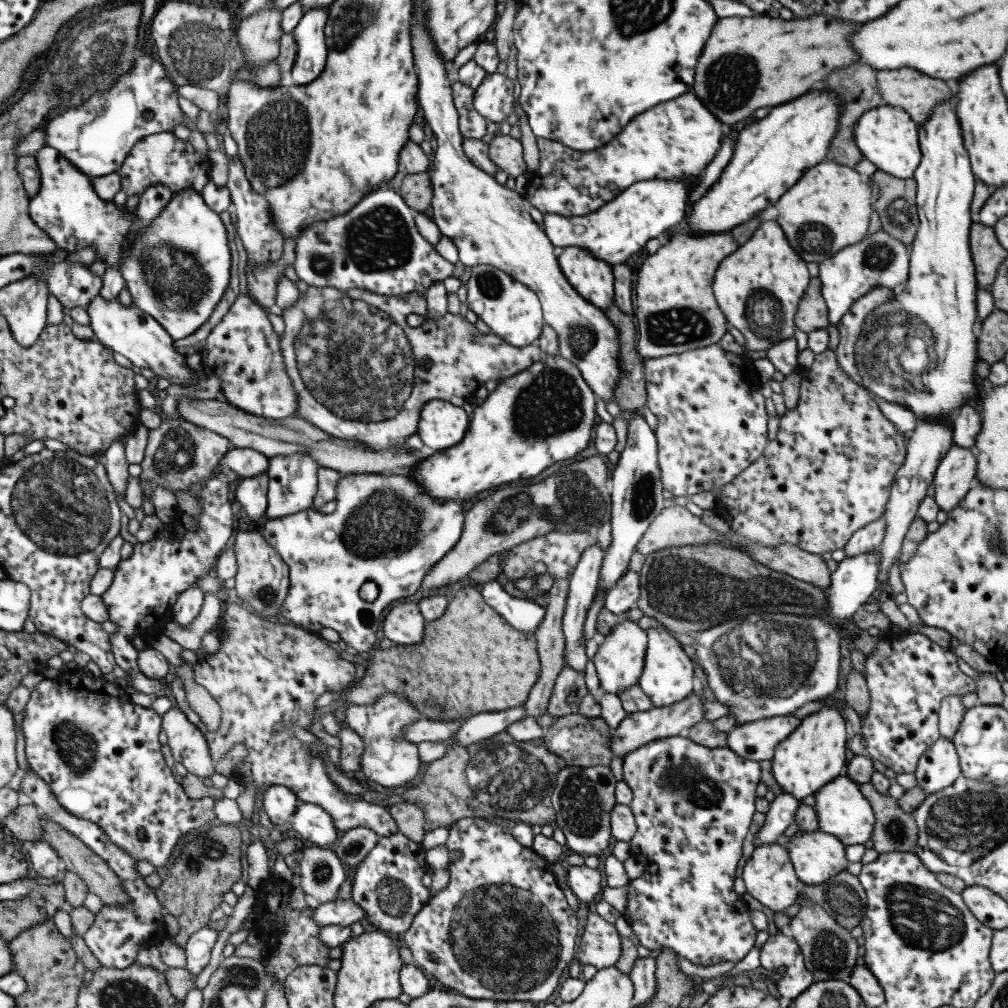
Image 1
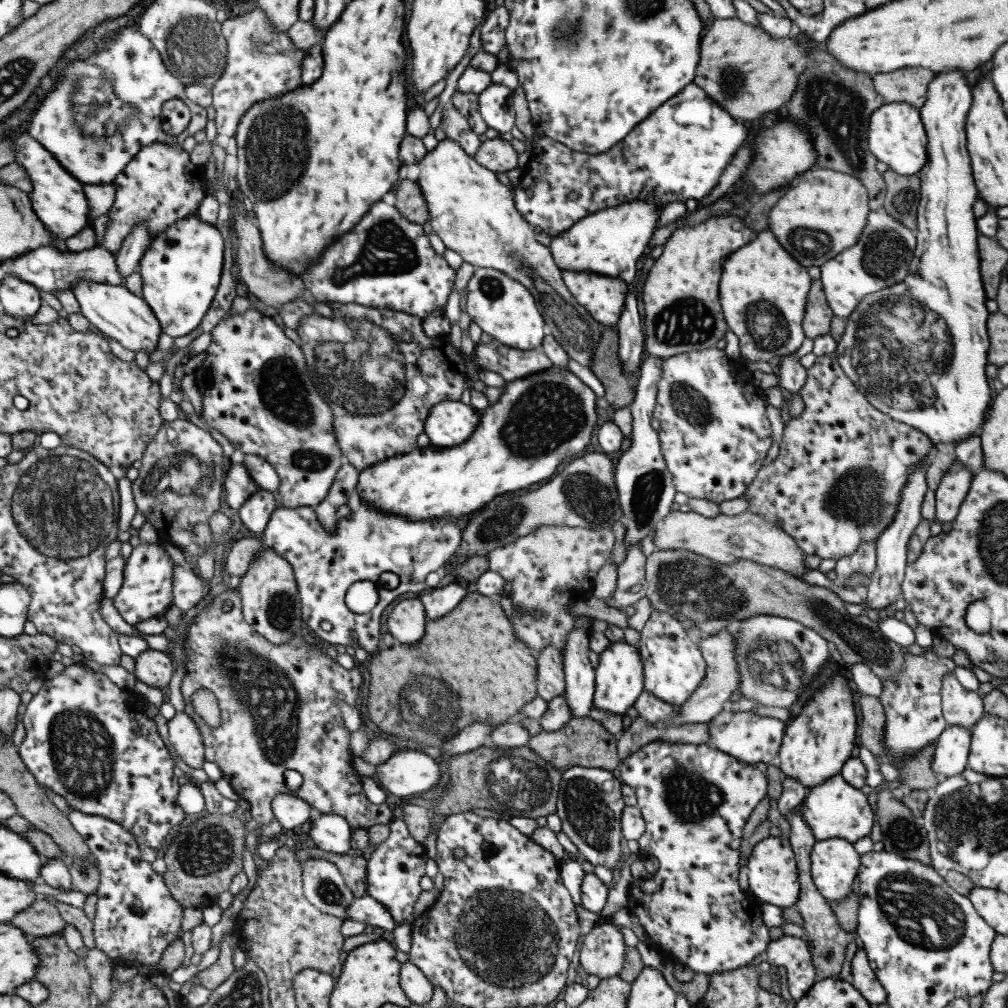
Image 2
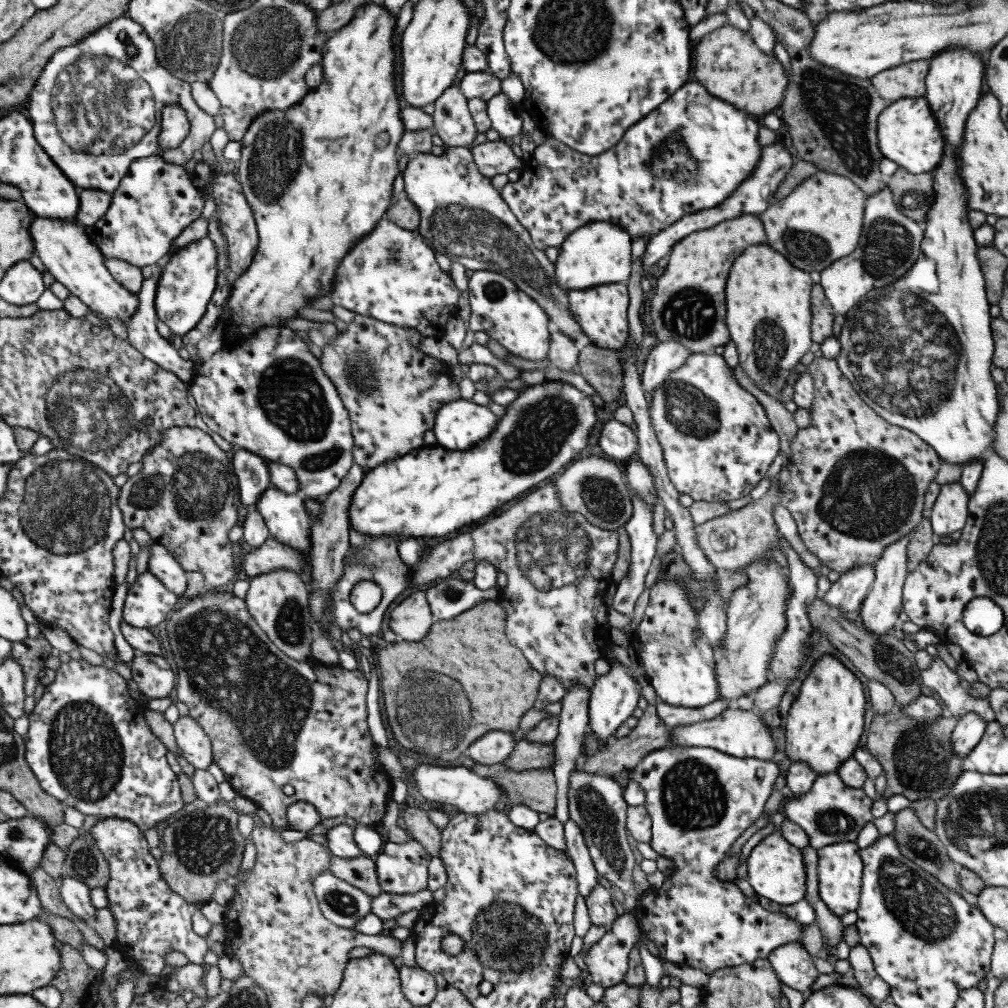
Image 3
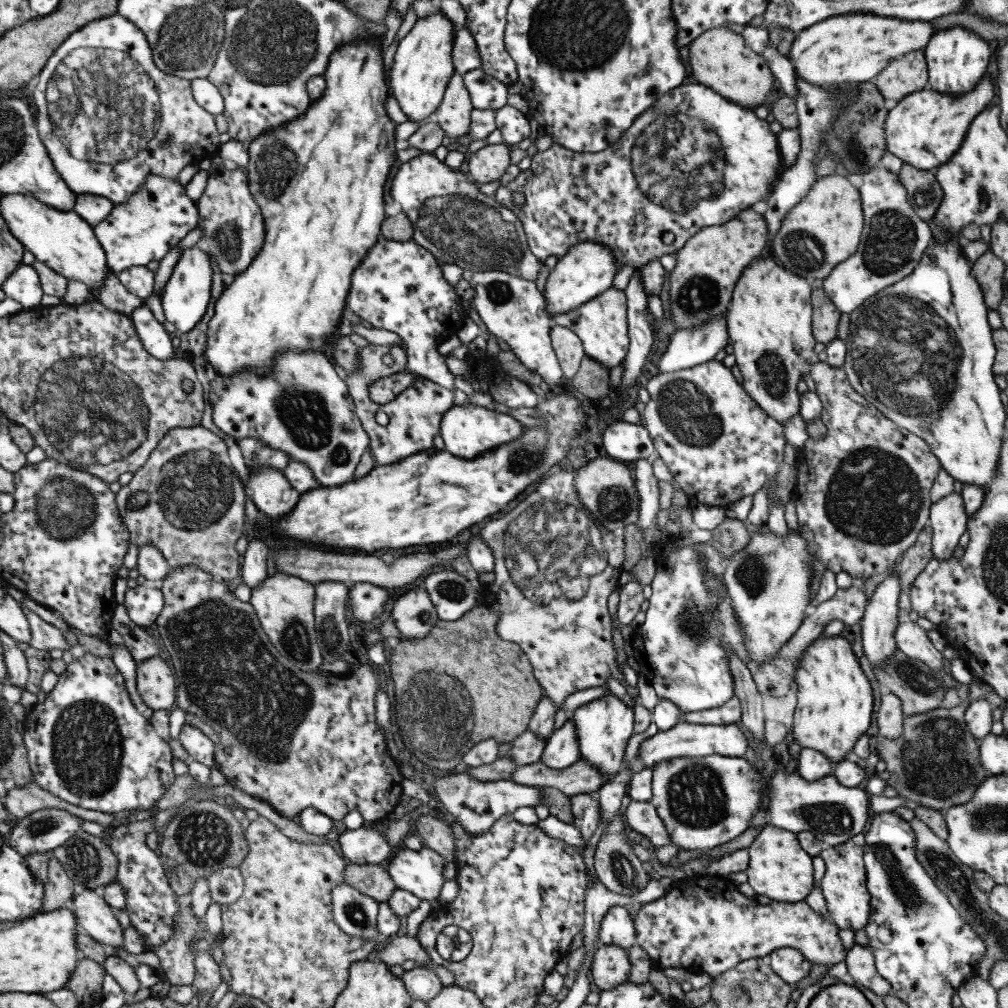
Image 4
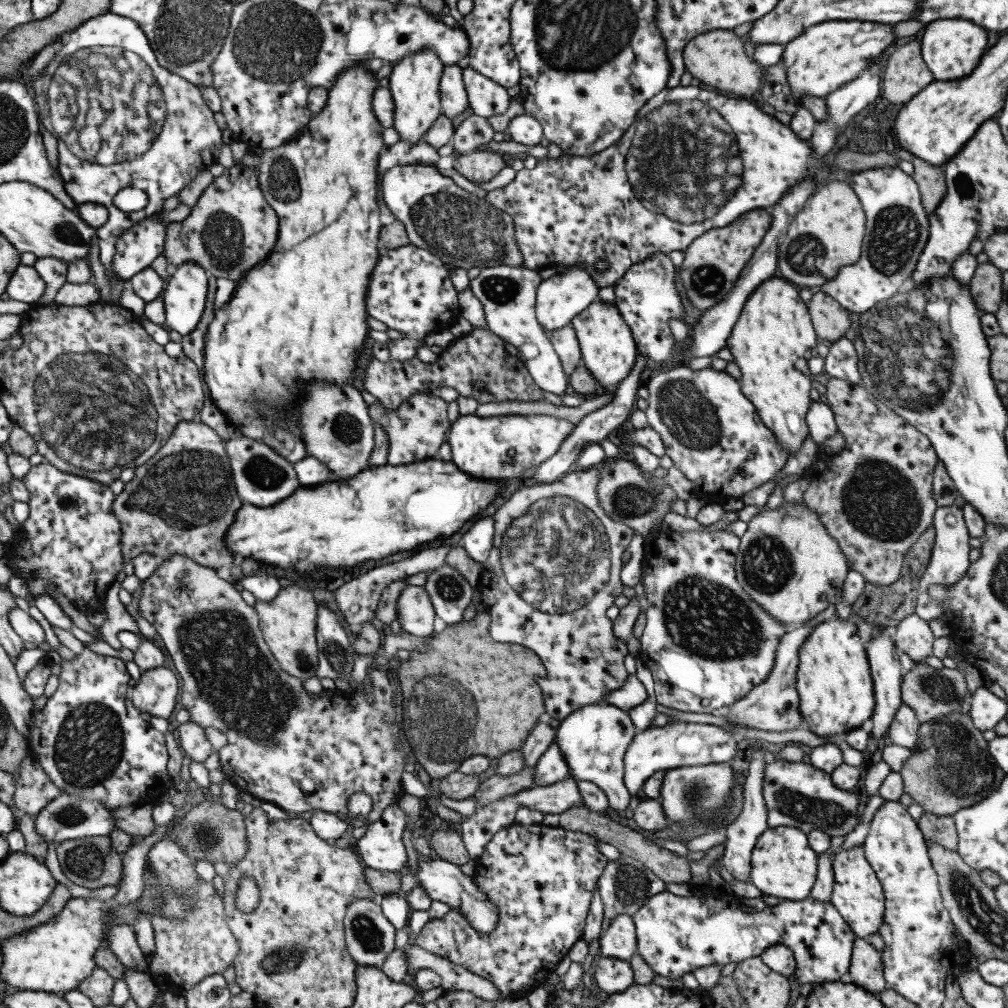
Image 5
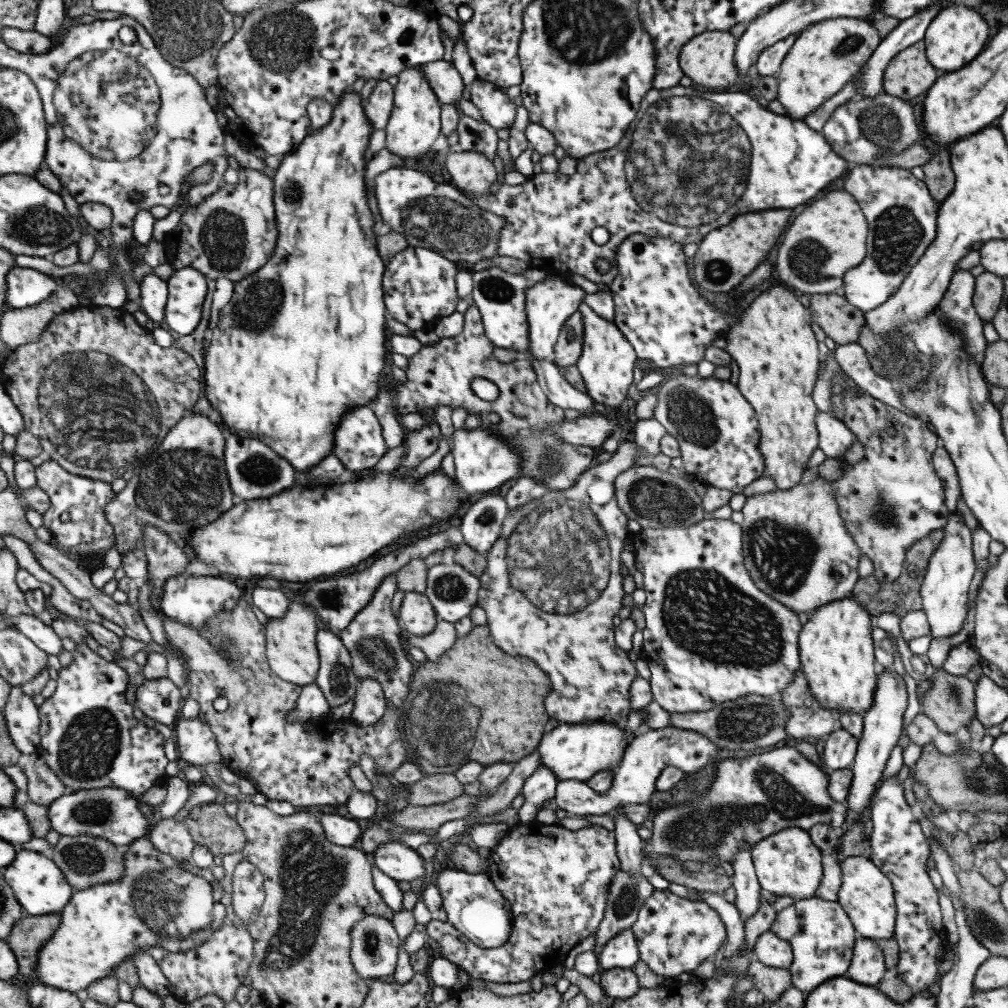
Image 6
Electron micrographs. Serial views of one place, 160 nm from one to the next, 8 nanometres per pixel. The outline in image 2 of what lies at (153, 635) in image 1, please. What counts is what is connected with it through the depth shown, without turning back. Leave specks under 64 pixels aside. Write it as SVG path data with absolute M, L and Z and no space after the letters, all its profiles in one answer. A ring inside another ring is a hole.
M142 542L132 548L124 561L121 586L112 598L112 605L127 624L135 625L165 614L172 604L172 573L175 566L169 554L157 543Z

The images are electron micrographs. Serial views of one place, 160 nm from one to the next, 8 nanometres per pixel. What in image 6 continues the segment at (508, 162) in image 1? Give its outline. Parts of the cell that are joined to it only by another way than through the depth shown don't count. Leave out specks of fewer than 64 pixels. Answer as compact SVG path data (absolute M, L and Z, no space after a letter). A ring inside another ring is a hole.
M449 151L444 157L444 167L448 181L469 196L473 192L487 194L489 185L500 180L491 161L475 151Z

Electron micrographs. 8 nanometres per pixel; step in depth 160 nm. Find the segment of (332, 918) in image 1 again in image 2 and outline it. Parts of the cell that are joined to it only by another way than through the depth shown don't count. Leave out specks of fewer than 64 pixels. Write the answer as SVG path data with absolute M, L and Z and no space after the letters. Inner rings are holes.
M367 894L366 896L357 898L355 902L351 902L351 906L347 906L347 919L363 922L369 924L369 926L388 931L396 927L393 919L391 919L391 915L387 913L387 909Z

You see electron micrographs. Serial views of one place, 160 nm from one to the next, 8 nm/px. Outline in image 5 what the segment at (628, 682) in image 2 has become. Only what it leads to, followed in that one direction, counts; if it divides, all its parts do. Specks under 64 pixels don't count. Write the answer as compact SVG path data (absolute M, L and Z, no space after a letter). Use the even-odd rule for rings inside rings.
M602 703L581 705L562 719L555 730L553 744L559 747L565 759L568 776L575 782L586 781L599 786L616 820L617 816L618 821L624 819L624 811L631 799L622 782L624 752L636 734L630 716L616 706Z

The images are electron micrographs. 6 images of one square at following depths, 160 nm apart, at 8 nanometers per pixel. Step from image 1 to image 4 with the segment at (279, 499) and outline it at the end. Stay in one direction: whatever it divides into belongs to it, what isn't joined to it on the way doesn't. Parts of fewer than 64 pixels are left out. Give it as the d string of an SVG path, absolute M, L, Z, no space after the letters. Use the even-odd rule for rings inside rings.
M309 350L309 352L285 352L285 354L279 354L279 356L275 358L275 364L272 365L272 369L269 369L266 375L261 376L249 369L243 369L242 371L230 374L229 377L222 377L218 375L209 364L206 364L204 376L207 379L207 384L209 384L207 402L209 402L213 425L215 425L219 431L225 433L227 437L236 440L256 438L265 446L273 450L280 450L288 456L289 460L298 460L305 466L308 466L308 469L311 471L319 487L339 486L353 480L353 471L355 470L359 457L368 448L367 433L363 431L363 427L361 427L361 423L359 423L359 419L357 419L357 415L355 415L355 405L346 389L344 381L333 371L332 364L327 355L321 354L320 352L313 352L313 350Z

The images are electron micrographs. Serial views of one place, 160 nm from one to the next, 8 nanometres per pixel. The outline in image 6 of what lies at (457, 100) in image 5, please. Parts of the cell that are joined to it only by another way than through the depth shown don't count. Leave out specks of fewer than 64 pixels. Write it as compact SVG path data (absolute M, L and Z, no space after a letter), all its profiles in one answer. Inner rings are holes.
M439 59L417 67L423 73L421 78L425 78L440 104L454 104L459 98L466 96L466 88L451 62Z

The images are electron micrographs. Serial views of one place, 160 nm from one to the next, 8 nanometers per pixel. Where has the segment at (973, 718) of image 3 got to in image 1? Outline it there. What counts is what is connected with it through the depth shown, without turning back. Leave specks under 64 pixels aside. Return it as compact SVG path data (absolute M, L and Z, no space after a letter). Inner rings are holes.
M939 737L919 757L915 780L919 789L929 795L945 789L945 786L953 785L953 782L961 776L959 760L950 741L951 738Z

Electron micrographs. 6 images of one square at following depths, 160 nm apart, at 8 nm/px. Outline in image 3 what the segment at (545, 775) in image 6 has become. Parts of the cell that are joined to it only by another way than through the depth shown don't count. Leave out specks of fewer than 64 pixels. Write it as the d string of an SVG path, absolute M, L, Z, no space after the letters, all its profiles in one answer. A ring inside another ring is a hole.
M575 683L569 686L563 698L560 700L560 713L558 714L558 733L554 738L554 760L551 770L556 784L556 806L552 816L562 825L569 818L567 811L567 788L569 786L569 774L573 772L581 763L582 756L582 736L588 730L588 698L590 691L585 685Z

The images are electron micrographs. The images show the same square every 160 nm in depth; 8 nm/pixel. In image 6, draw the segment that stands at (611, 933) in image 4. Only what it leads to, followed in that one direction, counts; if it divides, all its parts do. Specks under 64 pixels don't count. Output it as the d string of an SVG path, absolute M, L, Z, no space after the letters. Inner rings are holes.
M626 928L612 936L596 950L597 962L603 970L610 968L630 969L640 958L632 930Z

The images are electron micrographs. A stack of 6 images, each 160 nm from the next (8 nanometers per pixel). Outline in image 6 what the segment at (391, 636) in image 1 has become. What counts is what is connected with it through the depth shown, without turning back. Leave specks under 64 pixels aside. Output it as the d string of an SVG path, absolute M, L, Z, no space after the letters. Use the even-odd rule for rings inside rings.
M404 593L398 610L398 620L408 634L423 636L429 634L436 625L434 608L423 593Z

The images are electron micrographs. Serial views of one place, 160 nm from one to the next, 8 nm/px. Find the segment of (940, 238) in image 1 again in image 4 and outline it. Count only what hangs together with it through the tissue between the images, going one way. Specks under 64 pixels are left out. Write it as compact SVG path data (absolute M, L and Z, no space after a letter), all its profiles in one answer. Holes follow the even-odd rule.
M949 28L937 34L934 32L925 45L923 54L926 60L927 88L941 94L957 96L973 90L981 81L981 77L992 68L989 64L991 58L989 46L980 37L977 38L975 33L962 28ZM962 236L951 237L948 241L940 243L931 240L925 247L920 261L916 267L905 276L895 282L892 286L885 287L877 295L861 302L856 310L849 313L849 326L847 326L847 338L844 338L847 352L843 362L842 371L851 388L860 394L870 405L880 411L881 415L891 420L897 427L907 430L921 437L940 462L943 469L951 478L962 484L977 485L983 492L988 489L988 482L998 469L998 454L1005 435L1004 422L1006 418L1006 407L1001 389L995 384L992 365L995 357L995 348L992 341L992 330L987 323L987 308L983 302L981 287L975 282L971 274L971 264L966 261L962 253Z

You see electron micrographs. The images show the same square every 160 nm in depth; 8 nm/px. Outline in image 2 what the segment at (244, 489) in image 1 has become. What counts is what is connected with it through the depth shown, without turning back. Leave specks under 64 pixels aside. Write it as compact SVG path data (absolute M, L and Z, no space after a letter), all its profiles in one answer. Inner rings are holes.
M257 487L237 509L237 514L247 530L260 534L265 528L269 515L277 505L275 494Z

